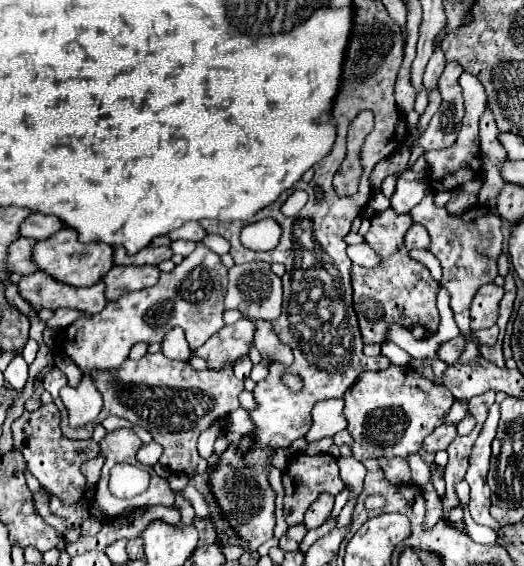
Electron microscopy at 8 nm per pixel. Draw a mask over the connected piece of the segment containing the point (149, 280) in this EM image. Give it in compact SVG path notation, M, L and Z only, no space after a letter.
M113 266L103 278L107 284L107 298L115 300L133 290L151 288L157 284L159 276L161 270L157 266Z

